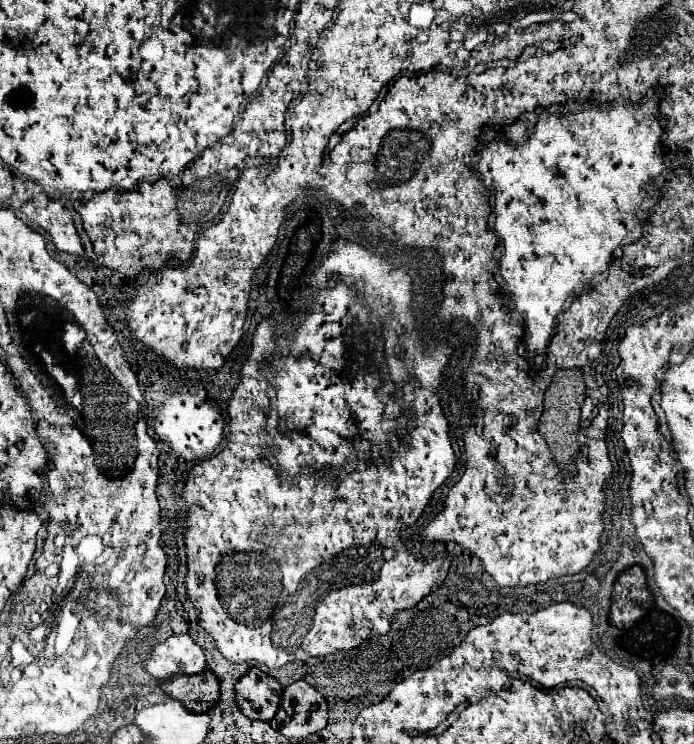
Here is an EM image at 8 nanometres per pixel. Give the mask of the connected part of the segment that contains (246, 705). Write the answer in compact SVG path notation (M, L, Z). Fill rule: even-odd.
M251 667L235 685L237 705L249 719L271 721L283 699L285 687L271 675Z

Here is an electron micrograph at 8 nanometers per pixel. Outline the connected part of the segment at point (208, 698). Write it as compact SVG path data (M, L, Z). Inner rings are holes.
M213 671L199 675L177 675L161 683L163 691L181 701L193 713L209 713L219 701L219 679Z

